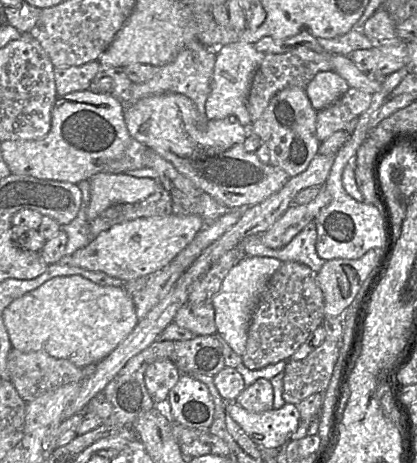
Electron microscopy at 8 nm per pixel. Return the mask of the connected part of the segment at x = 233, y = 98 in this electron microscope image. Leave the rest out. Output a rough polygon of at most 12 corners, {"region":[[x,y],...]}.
{"region":[[246,42],[217,49],[209,120],[251,125],[247,100],[264,53]]}

